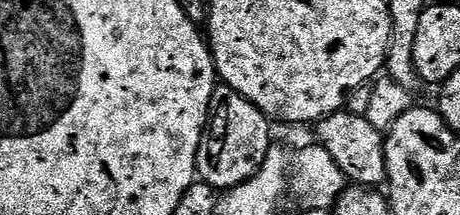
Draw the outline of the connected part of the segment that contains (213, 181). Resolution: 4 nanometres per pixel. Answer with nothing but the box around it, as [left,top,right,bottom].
[197,83,272,190]

